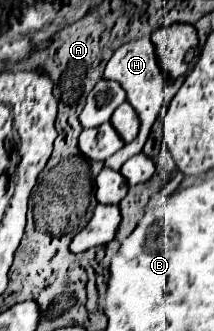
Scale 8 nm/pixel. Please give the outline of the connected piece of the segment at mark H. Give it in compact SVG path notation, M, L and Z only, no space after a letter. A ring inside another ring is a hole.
M143 37L143 39L137 39L137 41L129 41L125 43L123 47L119 47L113 57L109 59L107 67L105 67L105 79L113 79L117 83L121 83L121 87L125 89L126 100L131 104L131 107L135 110L135 113L139 115L139 121L141 121L141 127L139 127L139 135L137 139L133 139L131 143L123 145L117 153L113 153L107 161L105 161L105 167L113 169L113 171L119 171L121 165L141 153L145 141L147 141L147 135L149 135L149 129L155 121L155 117L158 116L165 99L165 87L169 85L169 79L167 75L161 71L159 67L159 61L157 61L157 53L155 53L155 47L151 43L149 37Z

